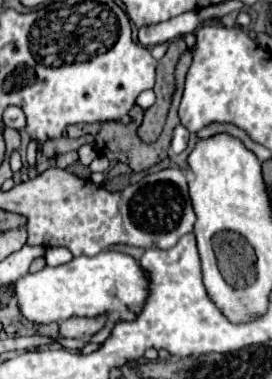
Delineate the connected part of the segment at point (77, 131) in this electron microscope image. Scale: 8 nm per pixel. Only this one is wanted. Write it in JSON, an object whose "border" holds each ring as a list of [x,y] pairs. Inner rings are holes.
{"border":[[[174,101],[172,107],[170,107],[170,113],[166,117],[166,125],[164,125],[160,137],[154,143],[144,143],[138,137],[138,127],[142,125],[142,119],[144,119],[144,109],[142,107],[134,107],[132,109],[132,123],[128,123],[128,125],[120,125],[120,123],[94,123],[94,125],[86,125],[86,123],[80,123],[80,125],[68,127],[64,131],[64,135],[66,137],[82,137],[82,135],[90,133],[94,137],[96,145],[98,145],[98,151],[104,151],[104,155],[110,161],[126,161],[132,167],[132,171],[144,171],[144,169],[150,169],[152,165],[156,165],[158,161],[162,161],[168,155],[170,141],[172,141],[172,131],[180,123],[176,111],[178,111],[178,103]]]}

